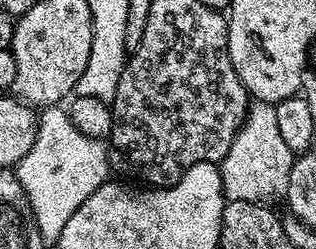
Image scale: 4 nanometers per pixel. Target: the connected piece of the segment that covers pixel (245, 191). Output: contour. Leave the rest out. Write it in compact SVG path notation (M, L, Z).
M251 102L242 128L232 141L232 149L222 158L222 191L229 201L269 204L269 199L281 200L288 189L288 173L292 173L295 153L283 141L276 126L276 106Z

